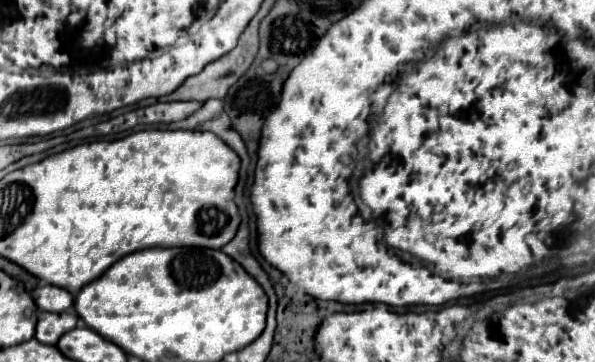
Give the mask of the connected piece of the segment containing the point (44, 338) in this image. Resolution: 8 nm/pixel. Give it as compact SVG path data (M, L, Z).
M74 309L62 311L62 313L48 313L40 311L38 315L38 327L36 327L36 339L46 345L56 345L60 337L74 329L78 325L78 315Z

